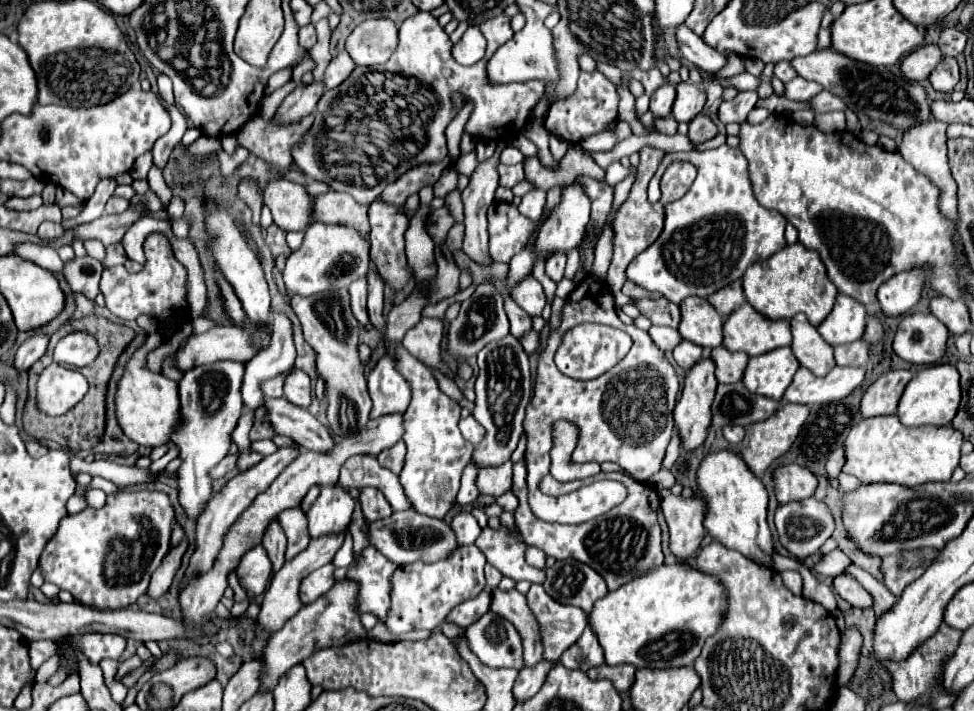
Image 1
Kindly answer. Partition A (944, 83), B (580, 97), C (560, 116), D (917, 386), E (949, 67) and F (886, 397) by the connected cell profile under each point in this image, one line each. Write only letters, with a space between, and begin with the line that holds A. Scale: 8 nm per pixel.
A E
B C
D
F

